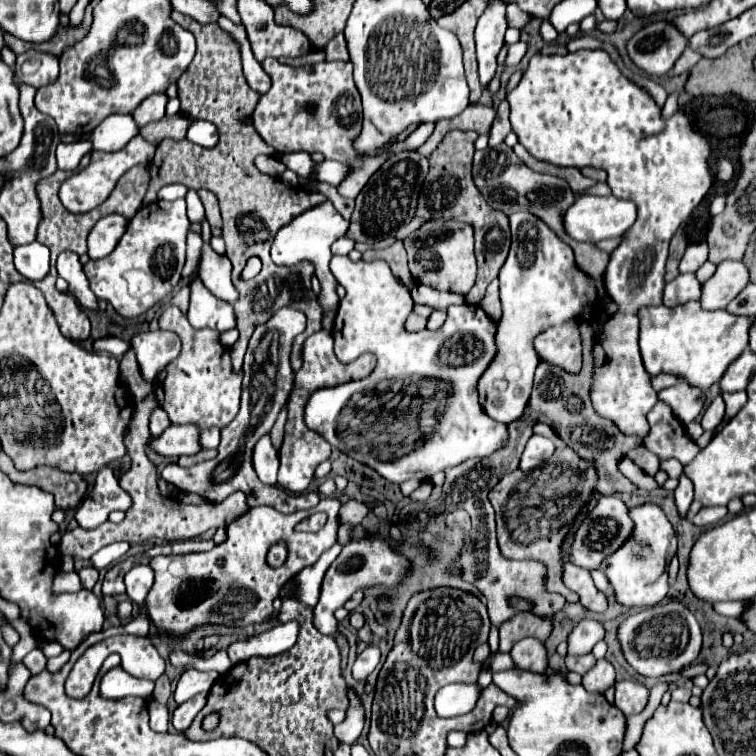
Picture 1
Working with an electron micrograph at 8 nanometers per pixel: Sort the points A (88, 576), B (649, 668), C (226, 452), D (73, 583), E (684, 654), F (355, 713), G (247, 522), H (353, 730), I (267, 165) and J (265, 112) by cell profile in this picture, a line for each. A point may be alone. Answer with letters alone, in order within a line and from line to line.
A
B E
C
D
F H
G
I
J

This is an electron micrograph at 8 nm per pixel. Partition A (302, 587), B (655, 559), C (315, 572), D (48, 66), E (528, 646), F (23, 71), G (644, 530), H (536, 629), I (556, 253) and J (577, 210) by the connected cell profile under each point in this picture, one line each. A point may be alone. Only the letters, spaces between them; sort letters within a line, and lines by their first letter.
A C
B G
D F
E
H
I
J

